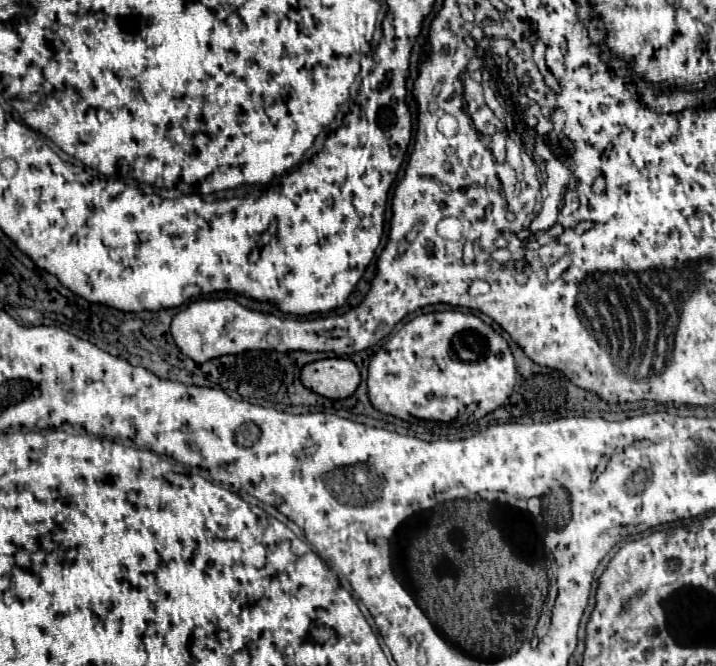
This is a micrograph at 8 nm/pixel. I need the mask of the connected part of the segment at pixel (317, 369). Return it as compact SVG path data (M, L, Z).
M331 357L313 361L303 367L301 383L327 399L345 399L359 387L361 375L351 359Z

